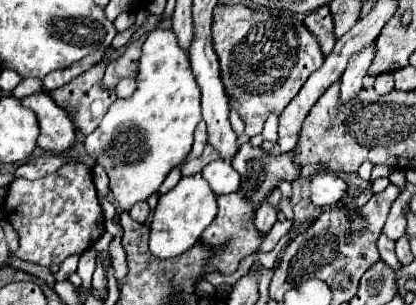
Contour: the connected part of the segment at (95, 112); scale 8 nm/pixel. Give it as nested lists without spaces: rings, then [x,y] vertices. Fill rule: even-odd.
[[[112,48],[100,64],[96,64],[82,76],[74,78],[64,88],[50,92],[50,96],[58,102],[58,106],[68,112],[68,116],[86,136],[98,128],[108,106],[118,98],[114,88],[102,86],[104,62],[108,62],[110,54],[112,54]]]

